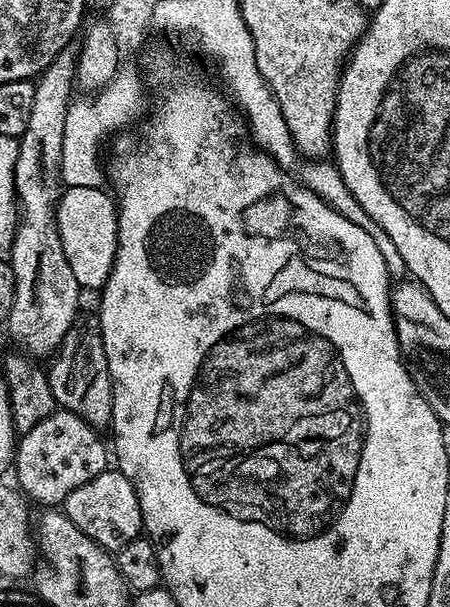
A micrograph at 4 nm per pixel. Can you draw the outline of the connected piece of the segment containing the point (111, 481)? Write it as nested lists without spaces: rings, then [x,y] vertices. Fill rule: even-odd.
[[[108,467],[101,475],[89,479],[89,483],[81,483],[77,491],[69,491],[61,509],[69,520],[77,523],[81,531],[85,531],[85,535],[89,535],[93,543],[108,551],[124,549],[143,533],[141,503],[137,499],[137,491],[124,473],[115,467]]]

